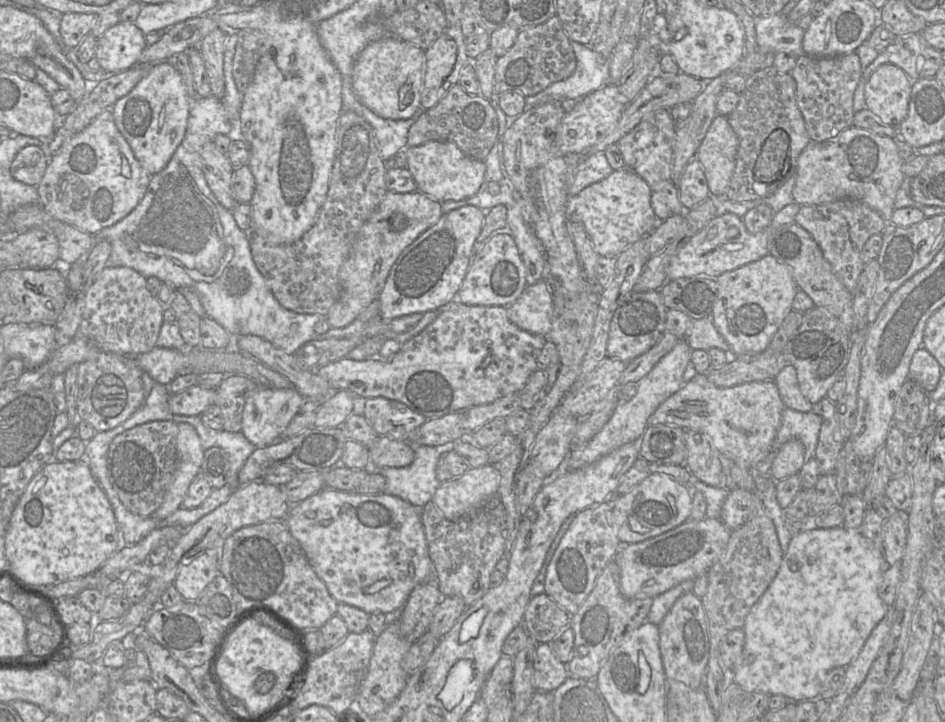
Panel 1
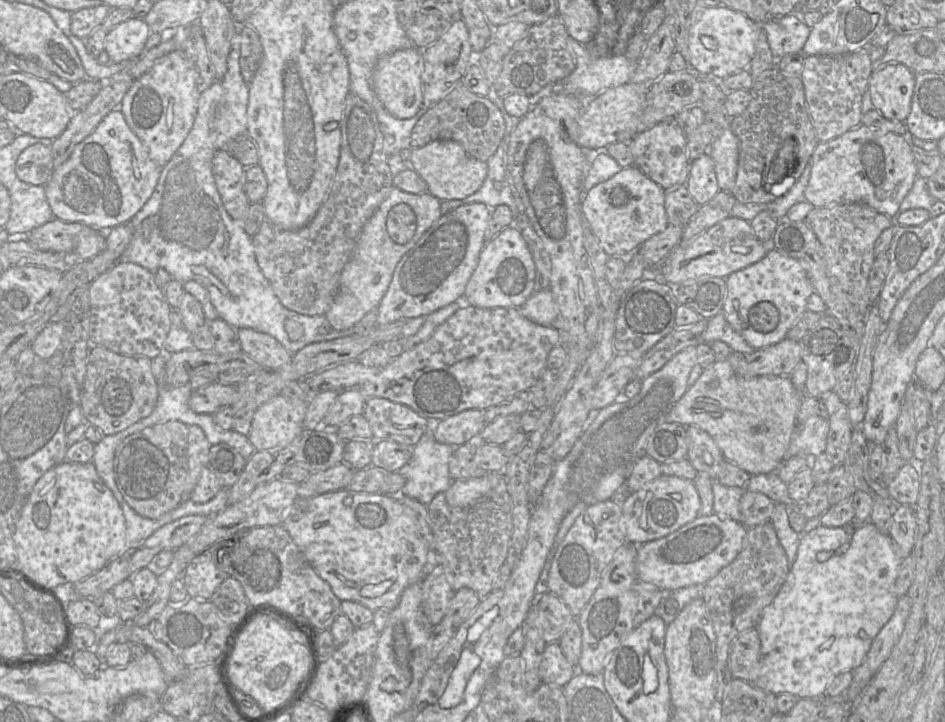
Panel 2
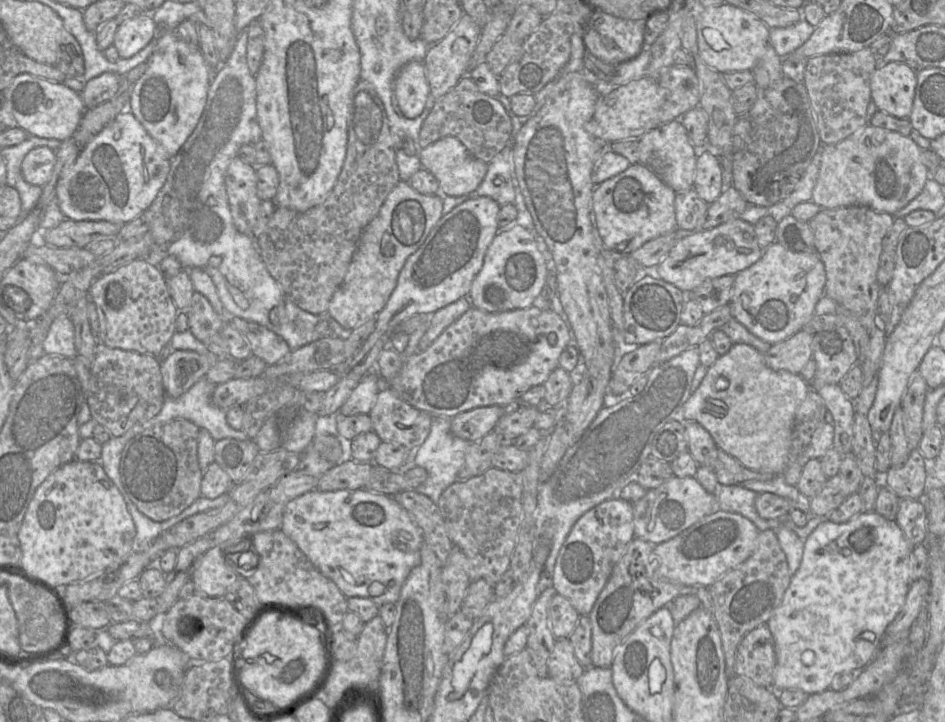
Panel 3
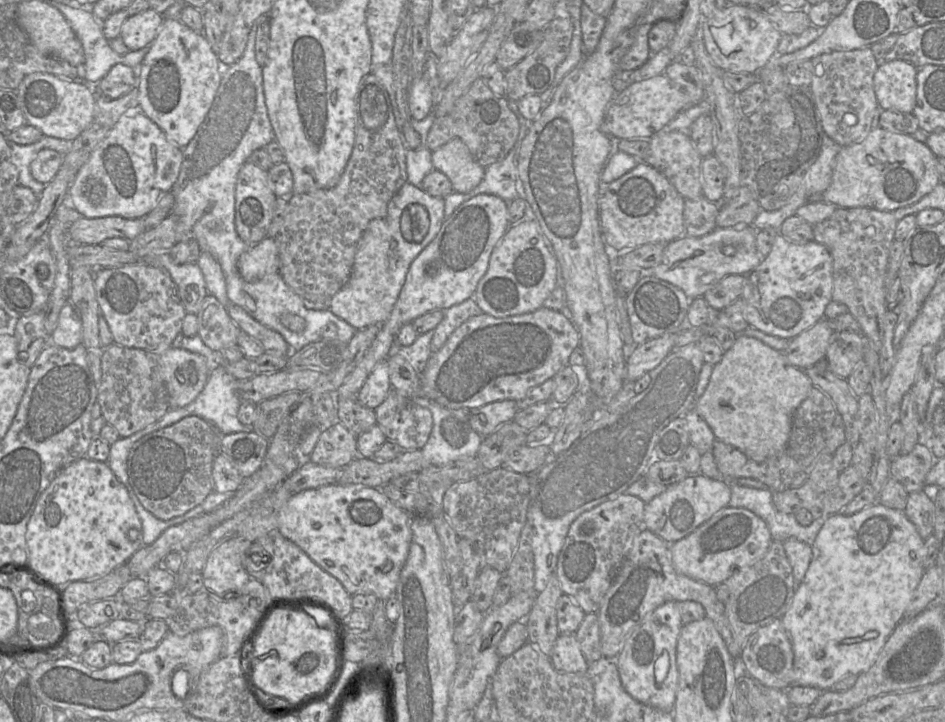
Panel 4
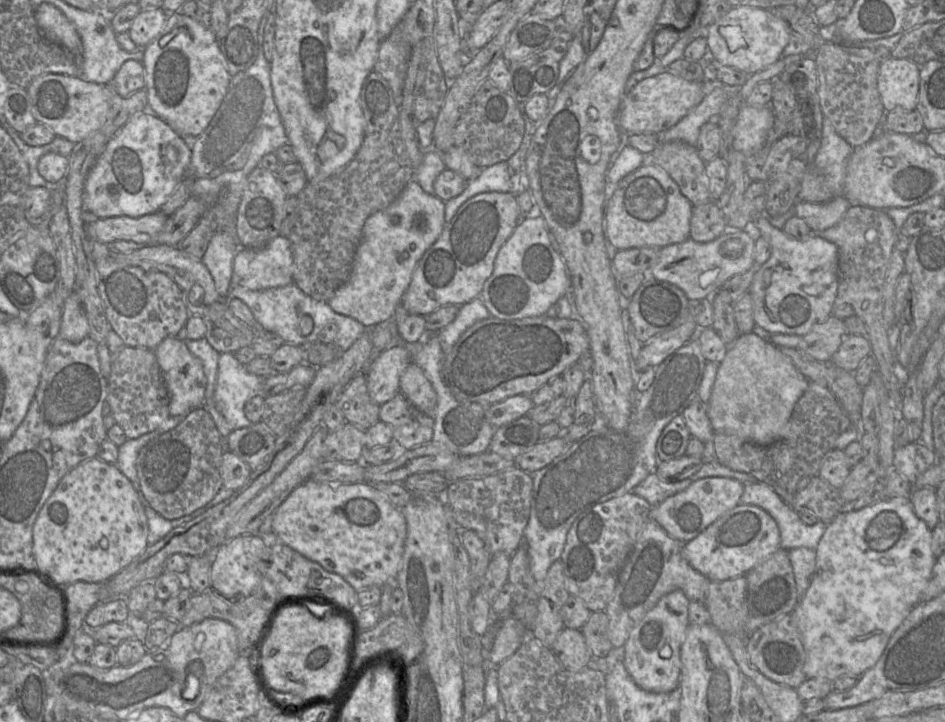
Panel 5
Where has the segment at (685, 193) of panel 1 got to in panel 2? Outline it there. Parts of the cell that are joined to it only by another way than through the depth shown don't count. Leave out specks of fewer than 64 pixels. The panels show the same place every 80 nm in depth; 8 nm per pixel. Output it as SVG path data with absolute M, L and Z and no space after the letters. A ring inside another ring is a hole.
M708 153L691 162L685 185L693 200L700 206L709 202L720 191L714 161Z

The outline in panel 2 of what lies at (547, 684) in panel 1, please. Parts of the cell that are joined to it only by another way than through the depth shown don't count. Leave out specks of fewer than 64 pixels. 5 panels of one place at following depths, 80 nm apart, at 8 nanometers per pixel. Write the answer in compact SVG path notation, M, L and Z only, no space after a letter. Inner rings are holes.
M558 642L546 645L539 666L539 676L543 683L564 686L577 672L577 666L569 663Z

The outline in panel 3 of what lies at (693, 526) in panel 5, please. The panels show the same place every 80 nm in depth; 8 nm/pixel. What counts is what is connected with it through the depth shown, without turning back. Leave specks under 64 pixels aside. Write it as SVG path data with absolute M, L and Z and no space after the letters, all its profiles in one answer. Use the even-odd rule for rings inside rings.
M674 475L662 485L650 488L644 497L633 502L635 537L655 544L665 542L715 511L718 511L715 495L707 492L695 476Z

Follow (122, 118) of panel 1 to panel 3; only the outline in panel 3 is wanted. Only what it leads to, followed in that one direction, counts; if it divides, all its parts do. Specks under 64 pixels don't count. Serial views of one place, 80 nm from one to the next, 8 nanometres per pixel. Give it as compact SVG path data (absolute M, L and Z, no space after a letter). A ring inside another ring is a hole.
M168 30L158 36L155 49L146 64L144 74L132 86L129 109L150 136L172 157L195 130L204 111L209 86L216 70L207 65L199 45L187 43L178 36L176 30Z

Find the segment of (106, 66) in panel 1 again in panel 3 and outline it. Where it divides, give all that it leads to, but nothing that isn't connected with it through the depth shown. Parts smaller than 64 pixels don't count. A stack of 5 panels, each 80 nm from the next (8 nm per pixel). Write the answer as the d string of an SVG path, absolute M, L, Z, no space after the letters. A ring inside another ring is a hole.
M142 14L122 22L115 33L113 45L120 58L134 56L157 38L157 25L149 14Z

